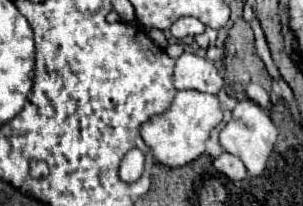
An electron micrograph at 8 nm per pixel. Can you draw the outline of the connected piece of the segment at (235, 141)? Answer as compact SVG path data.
M242 99L242 101L238 101L238 105L232 111L232 119L220 131L220 145L224 147L224 151L228 151L228 153L232 153L244 161L250 177L258 177L266 169L266 161L272 153L276 137L278 137L278 129L270 121L268 111L264 111L262 107L258 107L250 99Z

